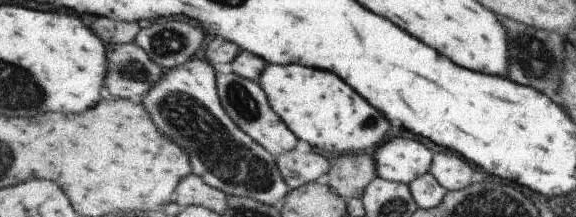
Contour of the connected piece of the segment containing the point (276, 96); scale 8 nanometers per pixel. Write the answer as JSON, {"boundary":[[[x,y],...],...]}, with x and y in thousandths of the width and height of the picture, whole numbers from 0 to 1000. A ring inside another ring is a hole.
{"boundary":[[[464,295],[450,387],[464,424],[470,498],[505,585],[512,627],[542,677],[564,700],[627,700],[661,673],[679,618],[720,636],[714,608],[686,590],[675,544],[644,488],[620,415],[613,415],[592,350],[568,323],[533,313],[523,295],[481,304]]]}

